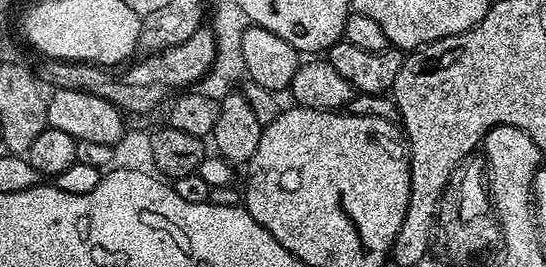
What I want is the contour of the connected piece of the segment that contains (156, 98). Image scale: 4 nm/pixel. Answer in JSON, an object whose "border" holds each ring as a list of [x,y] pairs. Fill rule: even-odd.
{"border":[[[203,26],[180,46],[172,46],[163,52],[147,55],[142,58],[146,60],[140,61],[139,64],[131,63],[126,76],[109,76],[106,73],[109,71],[103,70],[97,64],[53,58],[48,59],[44,66],[37,68],[36,76],[43,85],[51,84],[49,87],[54,90],[75,88],[81,92],[96,94],[96,98],[112,102],[126,114],[150,112],[157,104],[165,105],[175,94],[197,85],[202,76],[208,75],[216,58],[216,50],[216,34],[210,26]]]}

